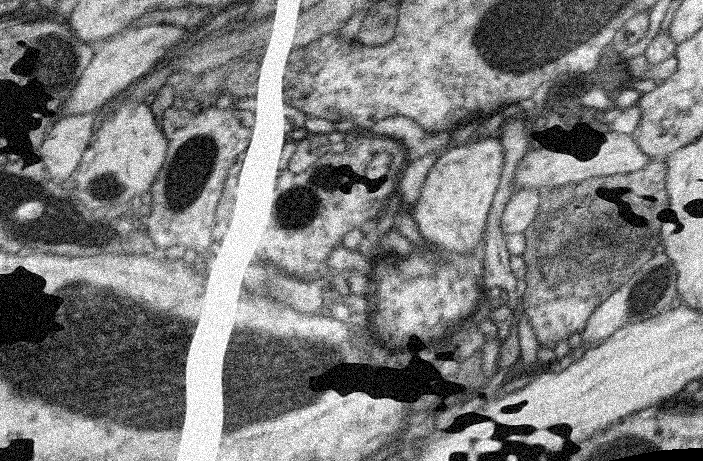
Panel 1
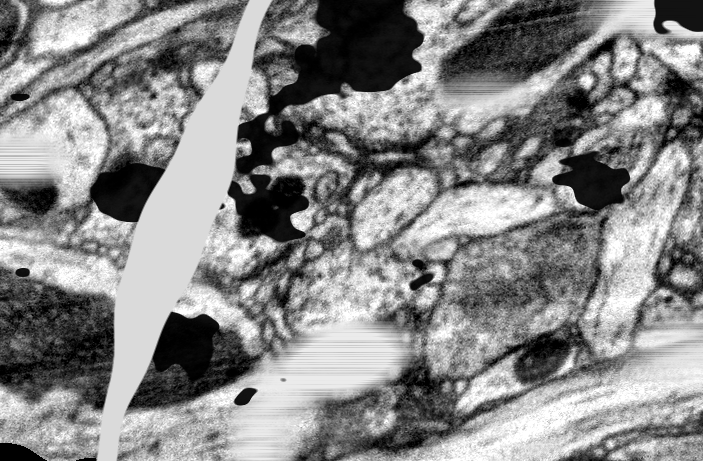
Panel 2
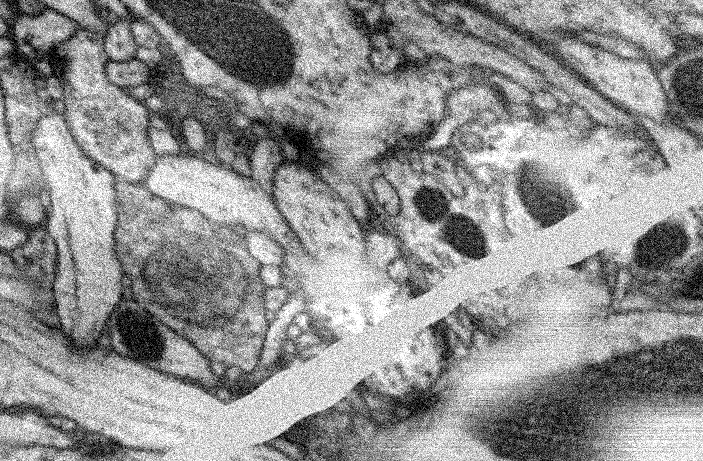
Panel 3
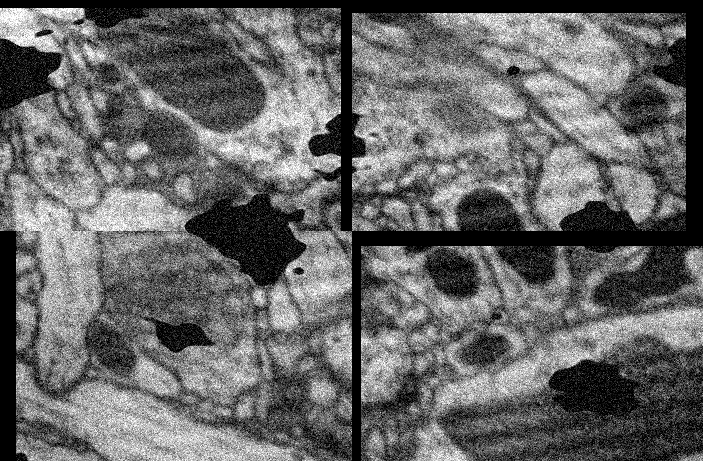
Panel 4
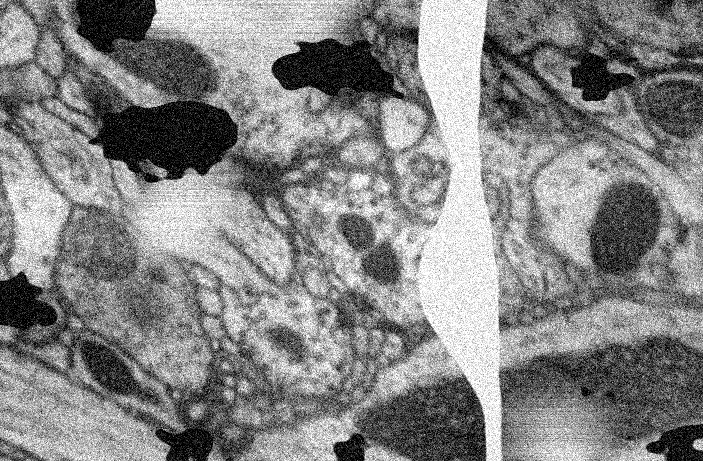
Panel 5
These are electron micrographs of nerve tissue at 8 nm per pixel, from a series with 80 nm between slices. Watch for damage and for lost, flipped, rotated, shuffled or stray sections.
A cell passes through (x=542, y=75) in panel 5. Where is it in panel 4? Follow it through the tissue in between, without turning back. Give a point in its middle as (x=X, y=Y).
(x=586, y=121)

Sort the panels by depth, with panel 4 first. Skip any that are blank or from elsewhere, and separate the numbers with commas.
4, 1, 3, 2, 5

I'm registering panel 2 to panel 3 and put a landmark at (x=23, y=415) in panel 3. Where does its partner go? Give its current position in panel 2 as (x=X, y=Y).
(x=647, y=434)

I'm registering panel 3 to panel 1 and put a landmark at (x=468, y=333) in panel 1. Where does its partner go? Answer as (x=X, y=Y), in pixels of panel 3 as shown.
(x=354, y=395)

